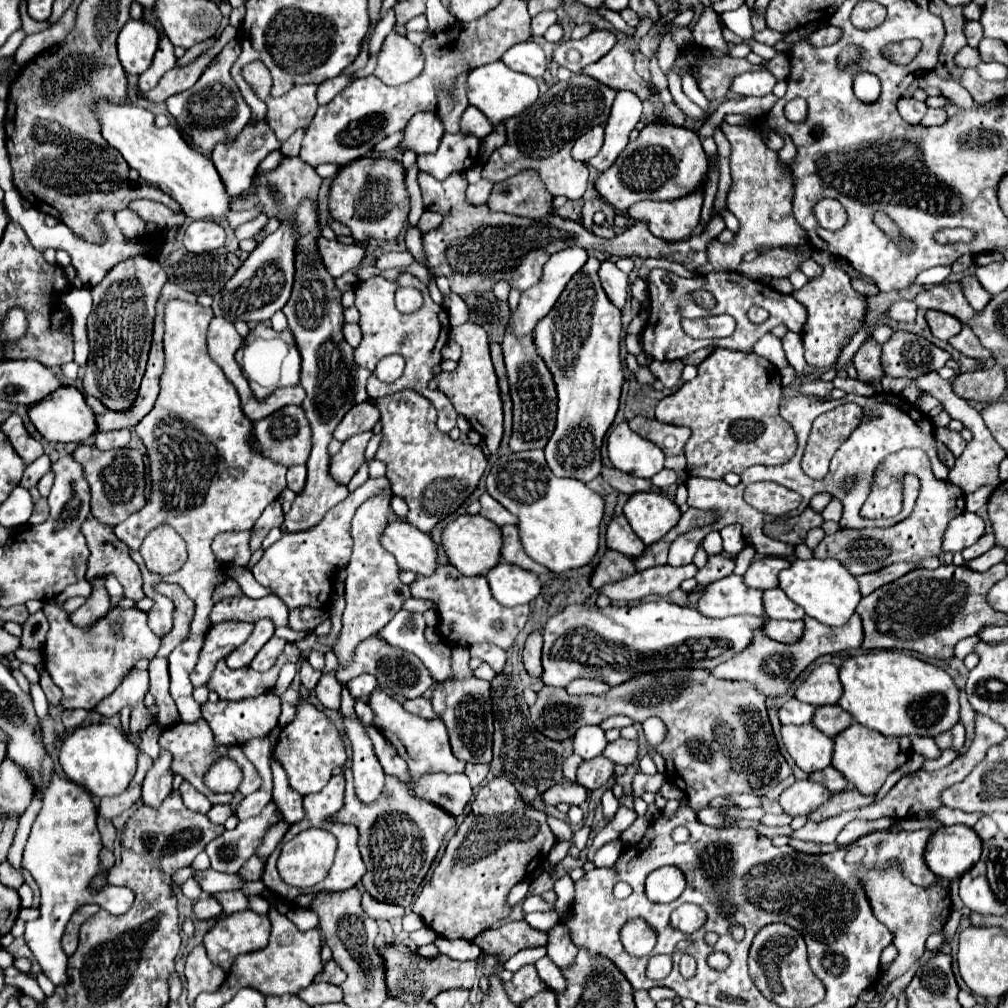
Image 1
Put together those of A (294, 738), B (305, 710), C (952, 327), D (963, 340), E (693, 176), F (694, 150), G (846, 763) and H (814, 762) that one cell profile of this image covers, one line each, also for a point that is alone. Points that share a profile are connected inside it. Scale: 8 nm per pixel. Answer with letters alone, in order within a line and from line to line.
A B
C
D
E F
G
H

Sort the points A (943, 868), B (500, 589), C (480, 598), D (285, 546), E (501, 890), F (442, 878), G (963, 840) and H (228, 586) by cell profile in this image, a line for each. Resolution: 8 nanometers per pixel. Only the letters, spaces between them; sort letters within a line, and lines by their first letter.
A G
B
C
D
E F
H

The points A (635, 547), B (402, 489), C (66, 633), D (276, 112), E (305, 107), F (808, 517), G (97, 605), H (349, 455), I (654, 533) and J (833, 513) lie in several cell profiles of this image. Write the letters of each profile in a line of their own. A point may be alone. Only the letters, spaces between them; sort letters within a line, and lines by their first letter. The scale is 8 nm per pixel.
A
B
C
D E
F
G
H
I
J

